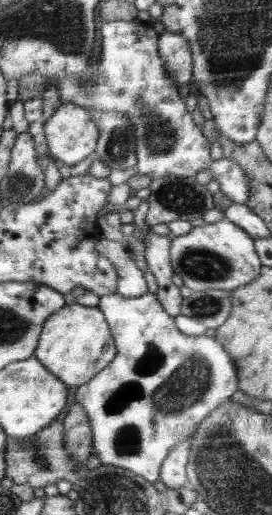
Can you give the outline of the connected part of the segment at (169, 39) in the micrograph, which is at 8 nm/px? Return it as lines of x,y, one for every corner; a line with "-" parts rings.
164,30
161,33
160,55
165,59
165,68
177,87
187,85
193,78
193,57
185,35

